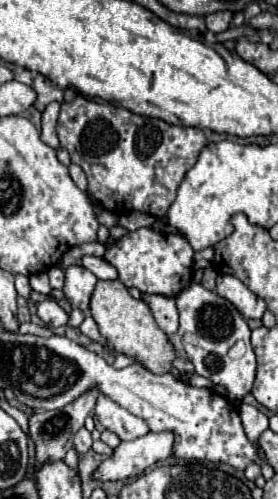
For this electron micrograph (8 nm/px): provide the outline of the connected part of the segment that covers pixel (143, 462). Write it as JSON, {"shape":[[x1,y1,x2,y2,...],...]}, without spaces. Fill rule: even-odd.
{"shape":[[148,432,142,438,120,442,120,446,114,448,114,454,92,472,92,478,96,482,134,478,142,474,146,468,150,468,154,462,170,458,172,444,174,436,170,432]]}

